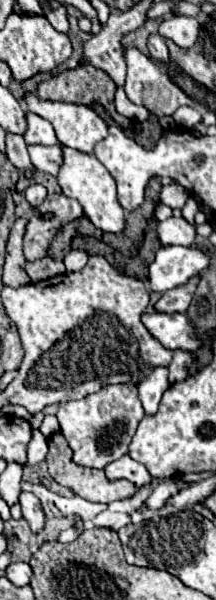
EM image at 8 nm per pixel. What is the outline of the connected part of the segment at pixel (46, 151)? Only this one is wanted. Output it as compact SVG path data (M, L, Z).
M33 144L27 146L29 156L31 156L31 164L41 170L47 172L51 176L57 176L59 172L59 164L61 164L61 148L59 146L43 146L43 144Z

